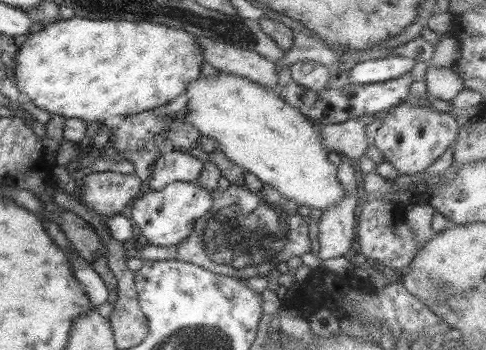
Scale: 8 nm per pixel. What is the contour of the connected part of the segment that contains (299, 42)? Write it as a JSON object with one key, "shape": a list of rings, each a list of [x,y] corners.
{"shape":[[[295,29],[291,31],[293,31],[293,44],[283,54],[281,60],[275,60],[275,73],[278,74],[283,66],[291,66],[295,62],[311,60],[326,66],[328,69],[339,62],[340,55],[328,49],[317,36],[311,37],[303,31]]]}

